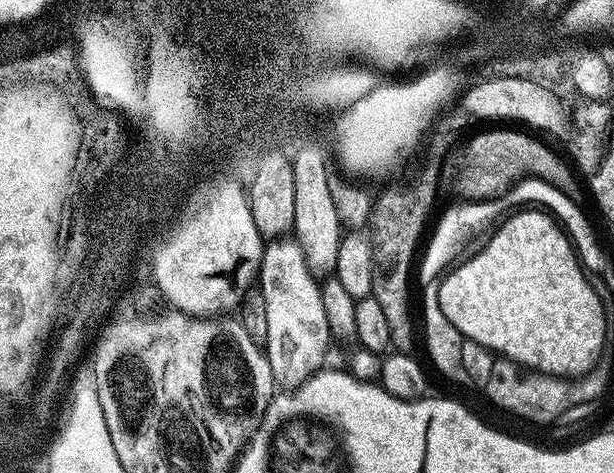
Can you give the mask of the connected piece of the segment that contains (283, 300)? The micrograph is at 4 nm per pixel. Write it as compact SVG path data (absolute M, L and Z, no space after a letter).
M280 237L264 246L257 290L265 297L269 325L265 354L269 369L280 388L299 387L326 364L323 362L327 359L327 346L332 346L333 340L329 320L325 317L325 305L321 301L320 280L309 269L298 241Z

